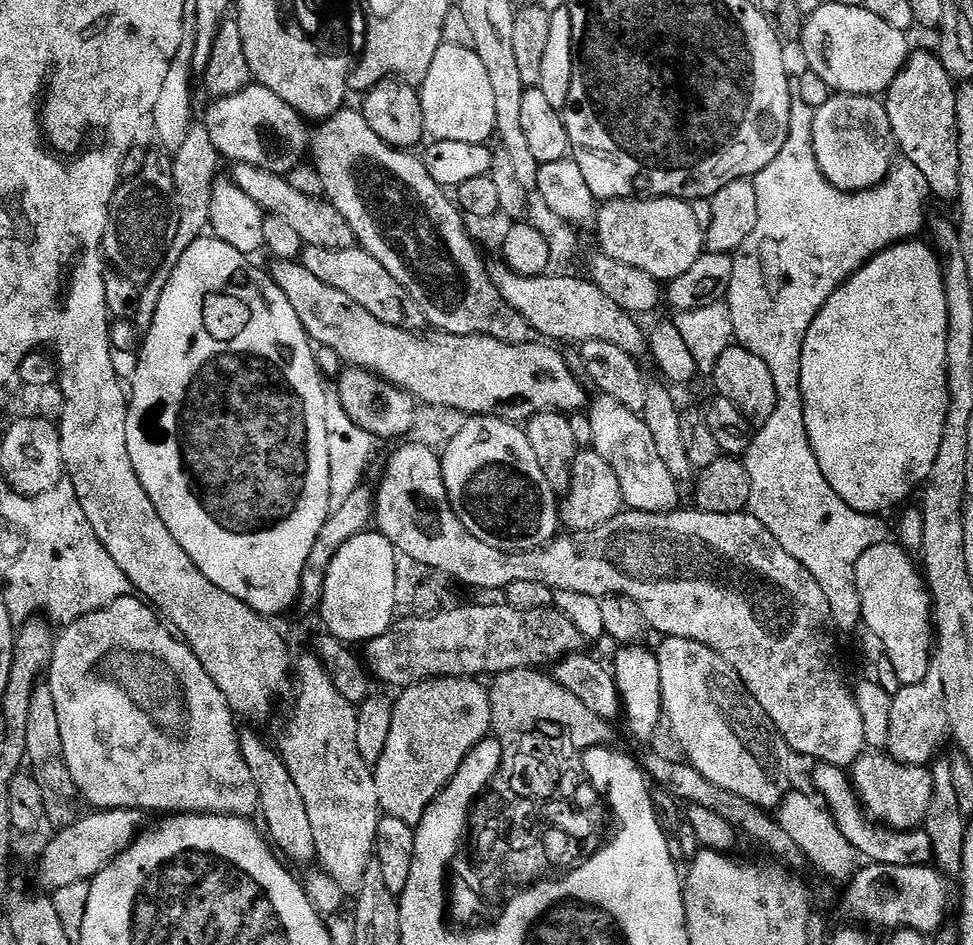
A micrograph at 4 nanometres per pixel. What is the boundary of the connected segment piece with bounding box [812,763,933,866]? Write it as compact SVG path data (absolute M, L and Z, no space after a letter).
M817 763L815 768L816 773L813 774L812 780L816 783L817 790L815 789L815 791L818 793L819 799L831 812L834 822L838 826L838 830L842 830L846 842L850 842L850 846L854 846L865 861L873 864L889 864L890 866L928 866L933 863L930 834L926 834L922 830L898 832L887 826L877 826L861 808L860 801L856 799L852 781L845 769L822 763Z

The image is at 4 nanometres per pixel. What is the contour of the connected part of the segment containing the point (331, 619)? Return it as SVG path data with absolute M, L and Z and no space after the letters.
M369 530L350 538L350 542L346 542L346 546L342 546L338 554L334 554L334 562L330 562L322 602L318 609L318 616L324 619L324 624L328 627L325 628L327 635L336 636L349 646L357 646L356 644L363 645L388 632L398 612L395 602L396 553L396 548L390 542L390 538L386 538L379 530Z

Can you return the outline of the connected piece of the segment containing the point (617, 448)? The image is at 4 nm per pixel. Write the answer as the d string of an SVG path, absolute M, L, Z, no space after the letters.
M603 394L591 397L588 412L588 432L592 435L591 451L598 453L606 462L610 462L610 470L618 474L618 486L622 486L622 498L625 505L633 512L675 512L680 500L677 481L658 458L658 448L654 446L654 438L650 435L650 426L646 426L643 415L631 412L622 402Z

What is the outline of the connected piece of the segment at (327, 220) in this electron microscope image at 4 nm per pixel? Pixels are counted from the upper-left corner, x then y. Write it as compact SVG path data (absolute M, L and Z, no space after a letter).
M233 163L231 168L230 179L238 186L238 190L242 190L246 198L254 198L254 202L258 202L260 209L267 215L282 218L282 222L288 223L307 247L322 246L336 251L357 247L358 241L352 227L327 199L306 198L306 194L298 194L298 190L290 186L287 178L270 174L258 166Z

